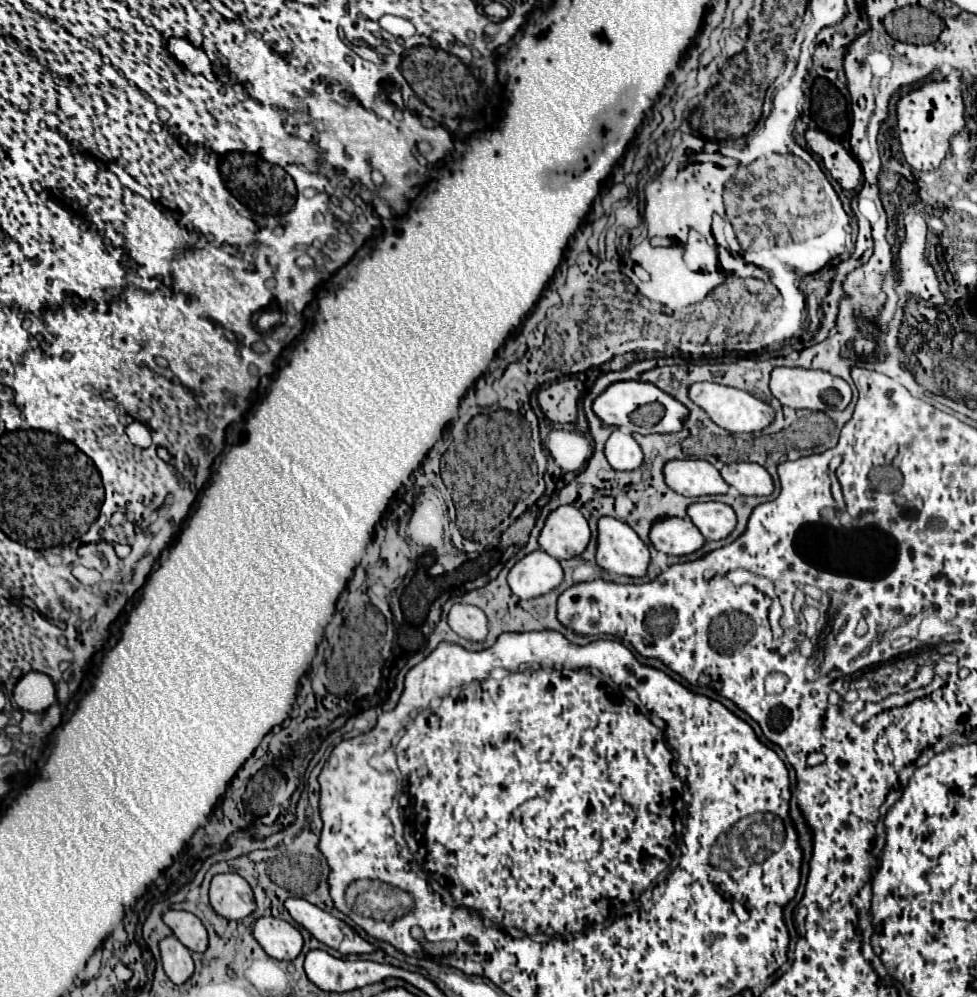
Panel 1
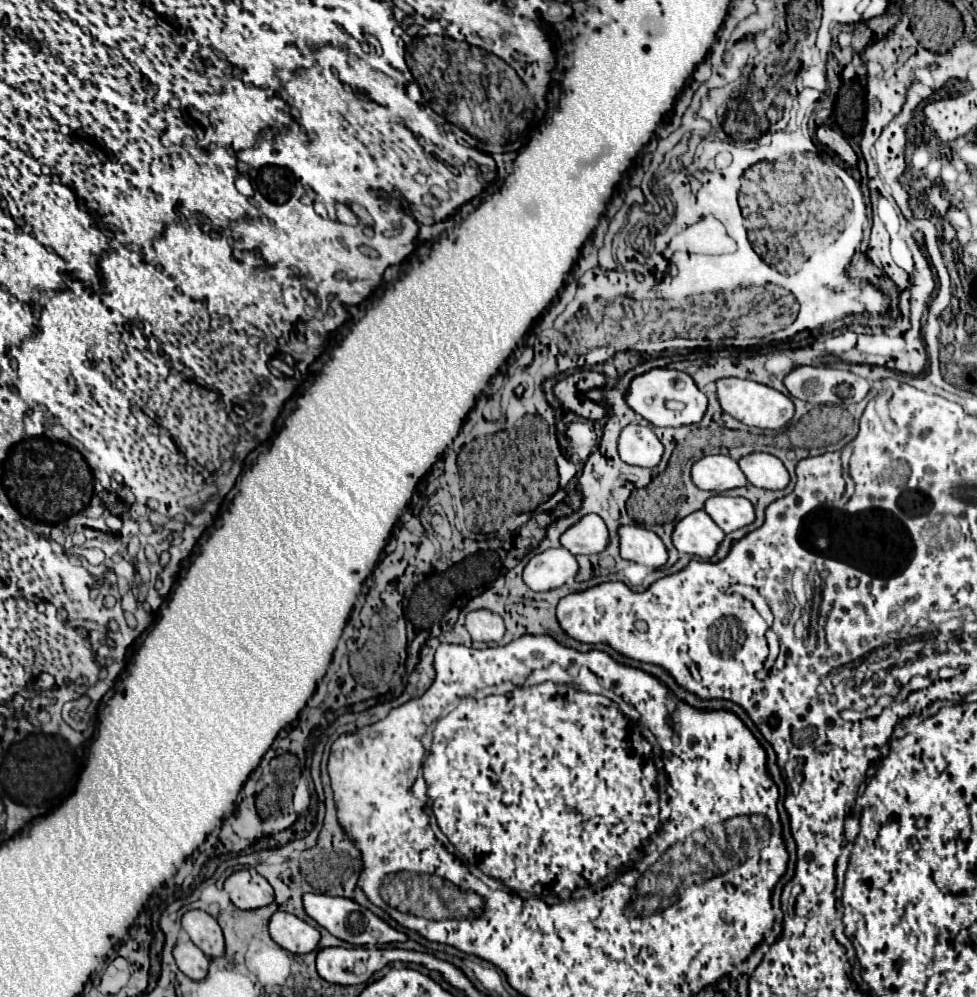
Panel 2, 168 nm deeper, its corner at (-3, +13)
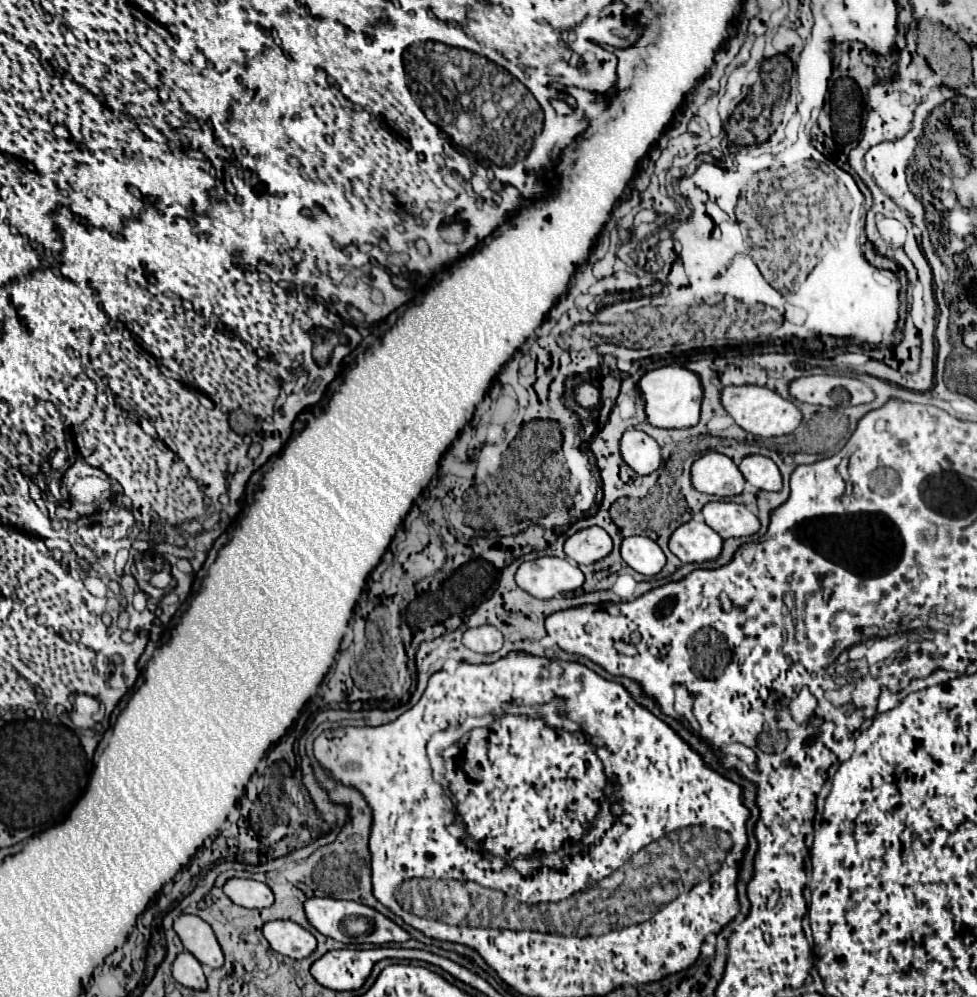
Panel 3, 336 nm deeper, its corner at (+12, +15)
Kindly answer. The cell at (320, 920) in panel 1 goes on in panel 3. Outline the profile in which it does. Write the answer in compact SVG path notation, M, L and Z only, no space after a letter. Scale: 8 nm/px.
M311 897L305 901L305 915L309 923L325 937L331 937L341 943L369 943L369 945L381 945L381 943L401 943L409 939L409 933L395 925L391 919L381 915L379 911L365 907L355 901L339 901L331 897Z

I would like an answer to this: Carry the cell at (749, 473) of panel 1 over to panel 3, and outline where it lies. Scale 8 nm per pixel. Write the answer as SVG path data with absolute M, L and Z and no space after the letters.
M747 455L739 463L739 471L745 481L763 489L763 491L779 491L781 489L781 473L777 465L763 455Z

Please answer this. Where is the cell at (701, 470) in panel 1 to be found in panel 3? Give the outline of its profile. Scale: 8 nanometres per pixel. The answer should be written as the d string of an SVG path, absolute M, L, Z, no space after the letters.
M705 453L691 465L693 489L717 497L737 495L743 491L745 479L737 465L721 453Z

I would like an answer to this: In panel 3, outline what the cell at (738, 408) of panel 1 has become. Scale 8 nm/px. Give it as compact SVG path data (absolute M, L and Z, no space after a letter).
M759 385L723 387L721 389L721 405L725 407L725 411L733 417L733 421L741 429L745 429L753 435L761 435L761 437L777 437L777 435L793 433L793 429L801 423L801 413L793 405L793 401L783 399L779 393L775 393L767 387L759 387Z

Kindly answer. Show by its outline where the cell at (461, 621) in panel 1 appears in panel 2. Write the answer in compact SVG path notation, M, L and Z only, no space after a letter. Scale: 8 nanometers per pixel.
M472 611L466 615L466 629L474 641L498 643L504 637L504 621L500 615L492 615L492 611Z

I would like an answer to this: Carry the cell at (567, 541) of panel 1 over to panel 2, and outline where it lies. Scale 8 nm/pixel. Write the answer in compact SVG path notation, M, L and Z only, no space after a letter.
M586 515L578 525L570 527L562 535L560 543L572 555L592 555L608 547L610 535L608 535L606 523L598 515Z

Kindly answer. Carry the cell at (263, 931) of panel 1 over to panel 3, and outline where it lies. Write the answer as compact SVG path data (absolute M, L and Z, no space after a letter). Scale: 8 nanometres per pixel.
M269 921L263 925L263 935L273 951L293 959L303 959L317 947L315 937L293 921Z

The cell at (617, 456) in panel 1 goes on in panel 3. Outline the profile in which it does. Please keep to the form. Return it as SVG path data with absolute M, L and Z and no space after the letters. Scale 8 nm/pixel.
M627 429L623 433L619 451L623 461L639 475L649 475L661 465L661 449L657 441L639 429Z

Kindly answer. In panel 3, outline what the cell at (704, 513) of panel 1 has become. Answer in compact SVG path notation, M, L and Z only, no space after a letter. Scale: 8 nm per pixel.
M711 501L703 507L705 523L715 529L723 539L729 537L743 537L753 535L759 531L759 519L739 503L727 503L727 501Z

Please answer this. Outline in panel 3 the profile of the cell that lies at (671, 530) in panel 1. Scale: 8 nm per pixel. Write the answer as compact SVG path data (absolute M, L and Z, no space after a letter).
M701 515L679 525L669 537L669 549L683 563L703 563L719 557L723 539L703 521Z

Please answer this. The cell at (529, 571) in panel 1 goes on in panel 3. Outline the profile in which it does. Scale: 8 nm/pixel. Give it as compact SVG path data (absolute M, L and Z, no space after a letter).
M539 557L519 565L515 581L521 589L537 599L549 599L557 593L567 593L583 585L585 577L579 567L561 557Z

